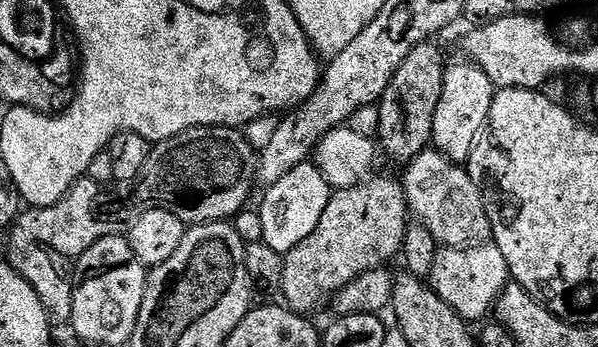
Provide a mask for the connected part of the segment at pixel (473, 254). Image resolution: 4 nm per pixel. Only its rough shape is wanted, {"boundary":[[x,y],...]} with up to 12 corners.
{"boundary":[[496,245],[437,249],[430,285],[459,318],[493,313],[508,287]]}

